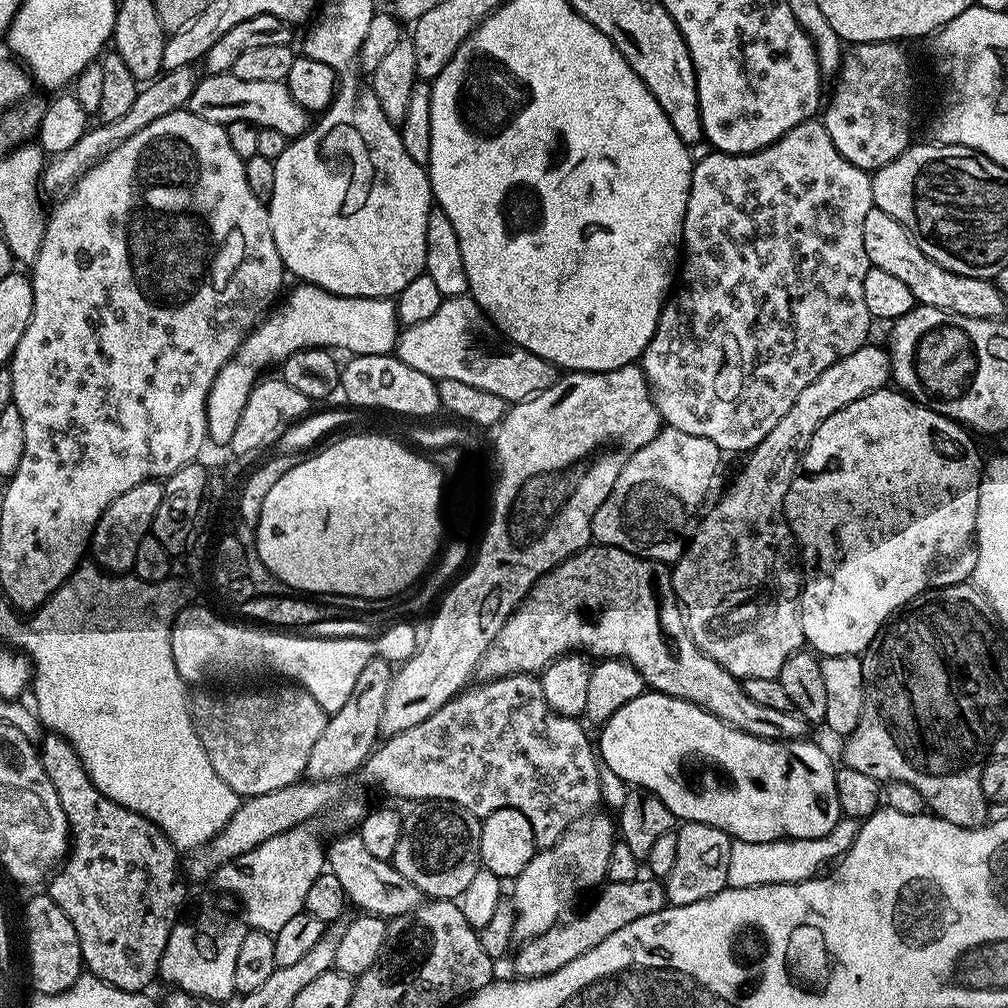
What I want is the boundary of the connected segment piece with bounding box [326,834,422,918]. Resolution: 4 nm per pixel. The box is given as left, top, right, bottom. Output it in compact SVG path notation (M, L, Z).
M340 834L336 841L326 848L326 868L342 882L342 890L348 896L349 901L360 907L359 911L373 916L391 918L401 916L410 910L414 910L422 902L422 893L414 882L406 882L402 874L398 874L396 865L374 858L370 850L366 850L366 845L362 843L359 834Z

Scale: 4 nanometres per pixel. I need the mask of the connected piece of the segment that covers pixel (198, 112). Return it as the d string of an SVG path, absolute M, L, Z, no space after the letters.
M214 72L197 79L196 89L190 94L186 108L198 118L206 118L206 122L225 126L230 122L250 122L257 129L278 130L289 138L301 136L310 127L310 113L290 98L285 81L246 82L231 72Z

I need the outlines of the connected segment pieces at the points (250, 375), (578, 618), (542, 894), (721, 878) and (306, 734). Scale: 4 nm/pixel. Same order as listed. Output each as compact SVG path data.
M303 282L295 286L297 288L288 297L285 295L249 332L248 337L241 342L240 349L236 351L235 356L224 363L222 370L218 370L218 378L214 378L214 386L210 386L210 394L206 398L206 426L208 427L208 440L211 443L231 445L234 429L238 426L238 418L242 418L242 406L246 406L246 398L250 390L261 379L260 371L270 367L271 364L273 366L283 364L286 358L290 358L290 354L307 348L329 350L341 348L342 351L352 356L387 356L395 349L396 337L402 325L396 318L396 305L391 299L335 296L322 290L317 284Z
M592 542L581 552L575 552L574 555L559 561L556 567L551 568L533 584L520 607L490 642L486 654L482 654L478 662L475 679L483 682L514 674L539 674L555 657L569 654L629 660L643 674L645 685L651 691L682 698L754 738L798 740L809 735L809 721L799 712L773 710L754 702L754 698L746 694L743 683L737 680L734 674L730 674L730 670L718 666L714 658L702 654L702 650L694 646L688 626L684 622L680 601L676 599L669 565L659 560L646 560L621 548Z
M592 814L587 818L573 824L562 834L560 841L553 848L542 848L537 851L535 858L514 878L516 884L512 888L512 897L510 903L514 909L514 919L512 921L512 936L517 941L532 940L538 934L550 930L555 924L561 923L564 911L572 904L576 892L584 892L587 888L596 890L605 883L608 867L610 866L610 850L618 838L618 828L608 816L601 814Z
M684 822L675 829L678 838L678 854L674 858L674 866L663 881L664 895L669 905L702 902L702 898L710 898L728 887L728 871L730 870L730 846L732 837L714 826Z
M284 686L272 688L269 692L228 692L225 696L200 696L191 701L192 725L210 758L210 766L218 773L218 778L230 786L242 798L270 794L270 790L282 790L305 775L306 762L310 762L310 750L322 730L326 730L329 713L314 702L305 688Z

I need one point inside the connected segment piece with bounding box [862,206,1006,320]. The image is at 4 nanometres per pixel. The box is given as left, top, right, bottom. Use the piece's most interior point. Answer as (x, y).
(889, 246)

